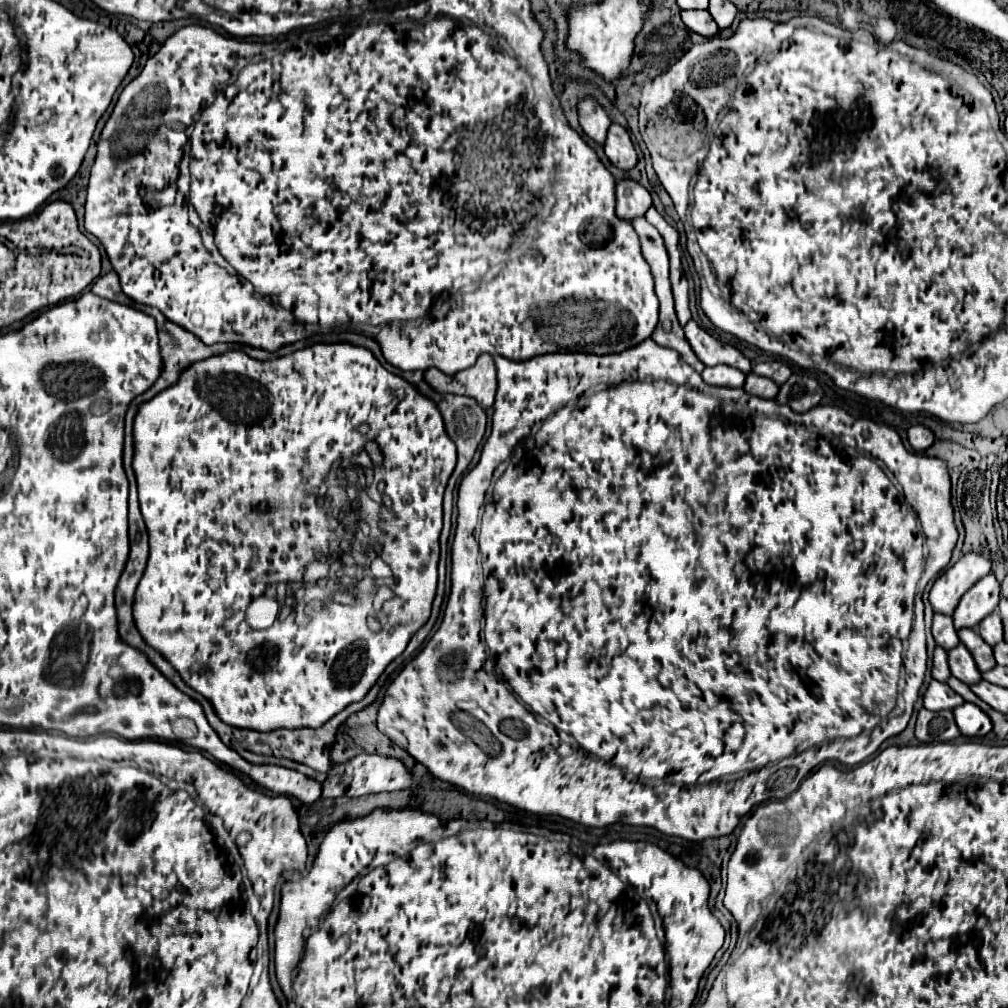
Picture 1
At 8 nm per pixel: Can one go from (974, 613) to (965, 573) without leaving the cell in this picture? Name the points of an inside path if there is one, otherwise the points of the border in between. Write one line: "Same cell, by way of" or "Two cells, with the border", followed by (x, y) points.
Two cells, with the border (952, 616), (963, 594), (971, 586), (974, 586), (975, 582), (978, 582), (992, 571)

